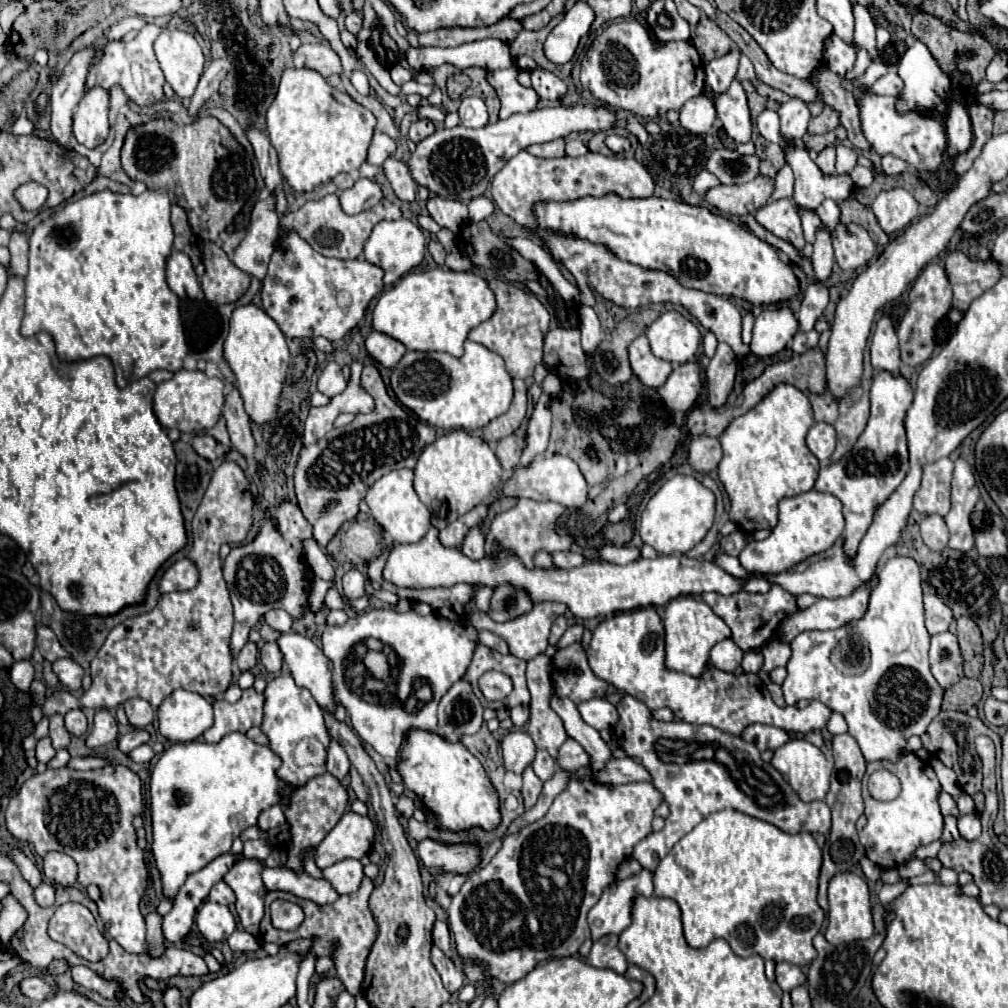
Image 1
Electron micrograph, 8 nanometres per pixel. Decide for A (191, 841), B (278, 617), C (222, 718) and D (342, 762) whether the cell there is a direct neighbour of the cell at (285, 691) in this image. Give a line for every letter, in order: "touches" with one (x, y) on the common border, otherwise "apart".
A: touches (279, 767)
B: apart
C: touches (263, 709)
D: touches (328, 746)

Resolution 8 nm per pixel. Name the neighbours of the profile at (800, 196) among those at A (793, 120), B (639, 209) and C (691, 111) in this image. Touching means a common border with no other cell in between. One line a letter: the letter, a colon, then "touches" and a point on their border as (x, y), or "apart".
A: touches (793, 138)
B: apart
C: apart

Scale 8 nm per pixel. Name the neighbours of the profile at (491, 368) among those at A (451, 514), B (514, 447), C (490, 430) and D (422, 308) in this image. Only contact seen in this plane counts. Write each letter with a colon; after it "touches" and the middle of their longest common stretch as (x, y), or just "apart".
A: touches (459, 428)
B: apart
C: touches (506, 410)
D: touches (441, 351)

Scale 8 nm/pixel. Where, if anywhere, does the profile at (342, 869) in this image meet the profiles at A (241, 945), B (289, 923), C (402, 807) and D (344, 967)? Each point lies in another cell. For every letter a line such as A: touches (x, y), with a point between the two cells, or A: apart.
A: apart
B: apart
C: apart
D: touches (354, 891)

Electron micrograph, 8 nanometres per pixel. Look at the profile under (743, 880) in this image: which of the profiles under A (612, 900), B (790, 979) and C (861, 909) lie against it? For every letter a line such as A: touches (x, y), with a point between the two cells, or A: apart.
A: touches (652, 883)
B: touches (790, 963)
C: touches (825, 921)

